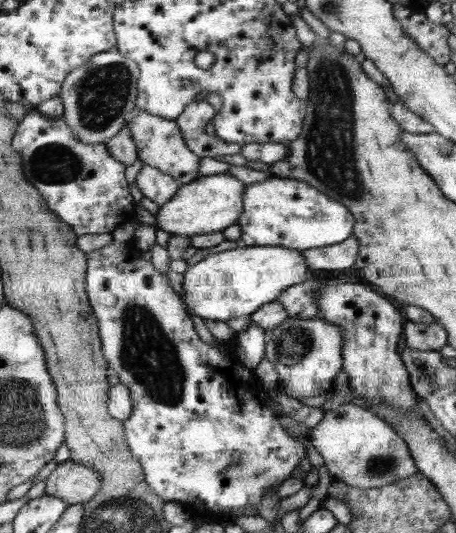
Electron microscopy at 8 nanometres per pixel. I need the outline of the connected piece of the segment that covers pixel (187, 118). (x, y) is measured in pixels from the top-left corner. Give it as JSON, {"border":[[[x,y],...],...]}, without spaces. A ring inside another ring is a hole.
{"border":[[[204,99],[194,100],[175,121],[184,134],[188,147],[202,157],[234,155],[241,153],[242,146],[224,142],[222,139],[206,134],[206,124],[216,115],[216,109]]]}

